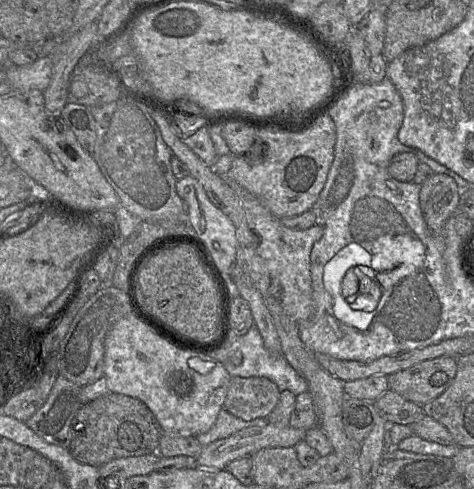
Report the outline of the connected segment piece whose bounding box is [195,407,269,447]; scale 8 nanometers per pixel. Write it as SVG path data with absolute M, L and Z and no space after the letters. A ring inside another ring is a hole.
M224 407L220 410L213 426L206 432L195 436L198 443L204 447L216 440L227 438L230 435L253 426L264 427L269 424L267 418L257 418L250 421L242 420L231 413Z

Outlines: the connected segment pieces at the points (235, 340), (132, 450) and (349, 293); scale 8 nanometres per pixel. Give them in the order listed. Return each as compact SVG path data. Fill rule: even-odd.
M255 324L242 336L232 335L226 345L211 355L219 361L231 377L265 377L274 382L280 392L288 390L295 396L308 391L308 384L287 362L282 354L271 354L264 346L262 336Z
M110 392L78 410L71 424L68 451L76 461L100 467L114 459L158 453L162 435L161 425L145 403Z
M358 265L349 269L344 277L343 296L350 307L354 310L376 311L381 298L381 289L374 270L368 266ZM351 274L353 286L348 281Z

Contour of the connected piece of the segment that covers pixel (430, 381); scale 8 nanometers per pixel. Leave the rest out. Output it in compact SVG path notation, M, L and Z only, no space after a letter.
M441 356L388 375L388 383L406 400L424 406L453 383L456 372L457 358Z

